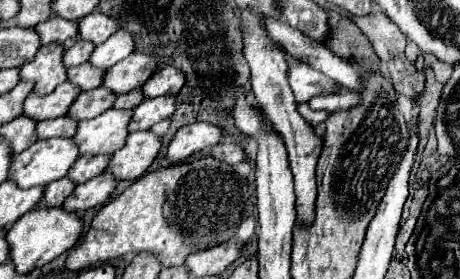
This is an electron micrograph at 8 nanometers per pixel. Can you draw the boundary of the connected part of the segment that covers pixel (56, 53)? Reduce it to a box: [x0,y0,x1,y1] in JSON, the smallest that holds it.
[20,43,66,95]

